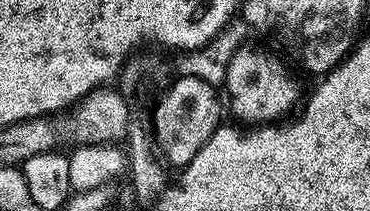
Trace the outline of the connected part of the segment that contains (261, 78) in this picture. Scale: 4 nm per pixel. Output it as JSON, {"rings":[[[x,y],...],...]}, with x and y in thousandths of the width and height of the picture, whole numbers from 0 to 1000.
{"rings":[[[657,218],[624,265],[605,422],[622,450],[622,512],[646,550],[646,573],[730,578],[751,559],[741,550],[757,545],[770,512],[792,502],[805,464],[805,398],[738,242],[705,246],[697,227],[676,223]]]}

